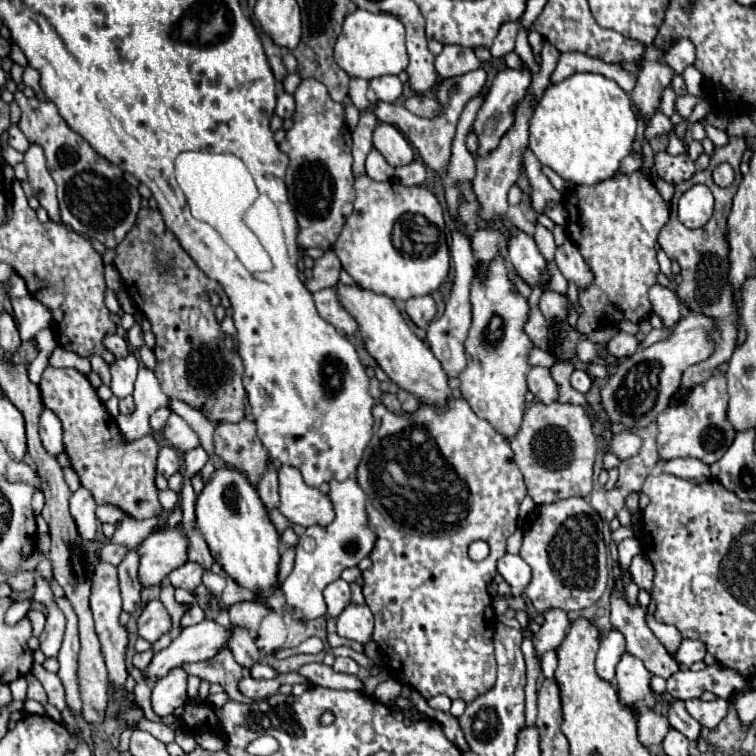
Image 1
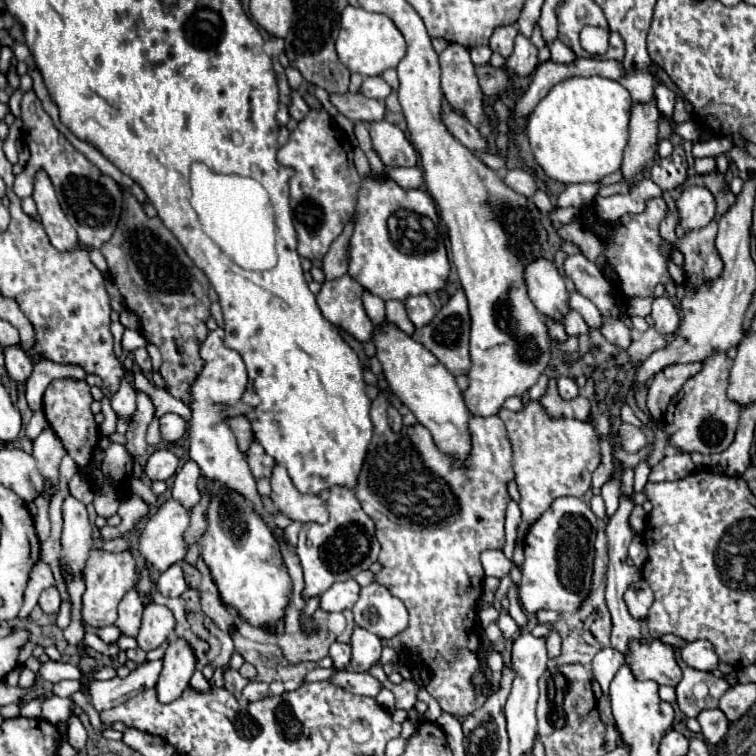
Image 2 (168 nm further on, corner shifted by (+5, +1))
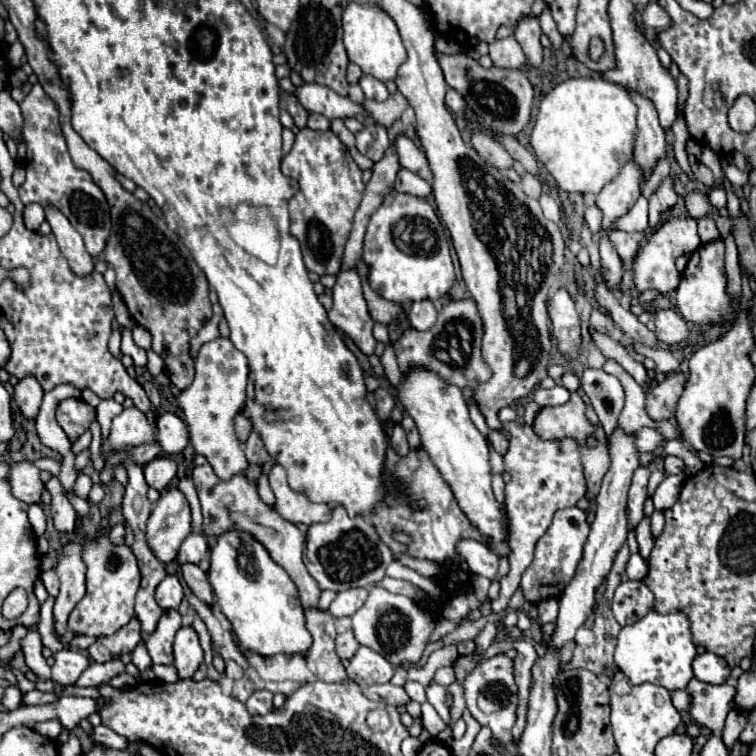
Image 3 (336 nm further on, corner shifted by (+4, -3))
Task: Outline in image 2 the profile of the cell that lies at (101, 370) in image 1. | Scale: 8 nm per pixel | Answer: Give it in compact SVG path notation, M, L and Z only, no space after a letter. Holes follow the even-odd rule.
M108 396L102 398L102 414L104 414L104 422L102 422L100 430L102 430L104 436L112 436L116 432L116 416L114 416L114 410L110 408Z

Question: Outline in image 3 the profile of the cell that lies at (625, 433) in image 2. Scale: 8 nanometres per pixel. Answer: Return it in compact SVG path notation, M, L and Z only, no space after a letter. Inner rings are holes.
M641 428L637 432L635 444L637 444L639 452L653 452L659 446L659 442L663 442L663 440L665 440L665 436L657 428Z

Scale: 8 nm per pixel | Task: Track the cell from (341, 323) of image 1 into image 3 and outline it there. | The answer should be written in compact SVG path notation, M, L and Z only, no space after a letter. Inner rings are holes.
M341 270L337 274L329 320L333 322L333 326L343 330L363 354L371 356L375 352L377 340L371 332L373 320L369 316L367 302L361 290L361 280L355 270Z

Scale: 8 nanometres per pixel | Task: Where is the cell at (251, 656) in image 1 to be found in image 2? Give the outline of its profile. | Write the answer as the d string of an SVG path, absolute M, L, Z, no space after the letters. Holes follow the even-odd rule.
M202 592L202 612L206 616L210 616L214 620L214 624L218 628L222 628L224 632L232 632L234 630L234 618L228 614L228 610L222 606L222 600L218 594L212 592Z

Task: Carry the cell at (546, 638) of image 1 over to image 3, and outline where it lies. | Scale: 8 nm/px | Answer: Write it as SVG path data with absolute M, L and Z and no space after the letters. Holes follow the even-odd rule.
M521 640L513 642L513 648L517 650L515 658L515 670L517 670L517 686L519 686L519 710L517 710L517 724L513 728L515 740L521 738L521 732L525 728L525 714L527 714L527 698L529 698L529 688L531 688L531 668L537 660L537 652L533 644Z

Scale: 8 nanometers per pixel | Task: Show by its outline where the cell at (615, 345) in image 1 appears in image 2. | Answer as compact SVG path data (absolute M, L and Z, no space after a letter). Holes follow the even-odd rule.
M610 318L610 320L604 320L602 328L600 328L602 336L614 344L614 346L620 346L620 348L628 348L630 346L630 330L626 328L626 324L618 318Z

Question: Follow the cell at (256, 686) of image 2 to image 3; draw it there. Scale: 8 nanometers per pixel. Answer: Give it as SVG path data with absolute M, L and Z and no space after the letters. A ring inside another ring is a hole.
M259 690L259 692L251 694L251 698L245 702L245 706L247 706L247 710L249 710L251 716L263 716L263 714L267 714L267 712L273 710L271 700L273 700L271 692Z

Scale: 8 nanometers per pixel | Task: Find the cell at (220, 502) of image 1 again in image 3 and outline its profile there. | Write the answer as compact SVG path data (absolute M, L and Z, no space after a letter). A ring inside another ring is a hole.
M233 530L219 536L211 550L211 568L207 574L215 600L231 622L231 630L245 652L263 658L275 654L307 656L311 634L305 626L297 586L251 534Z

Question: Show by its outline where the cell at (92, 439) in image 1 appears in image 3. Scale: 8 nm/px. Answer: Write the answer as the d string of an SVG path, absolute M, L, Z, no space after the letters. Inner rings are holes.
M65 400L57 410L57 422L71 442L75 442L95 420L95 408L83 400Z

